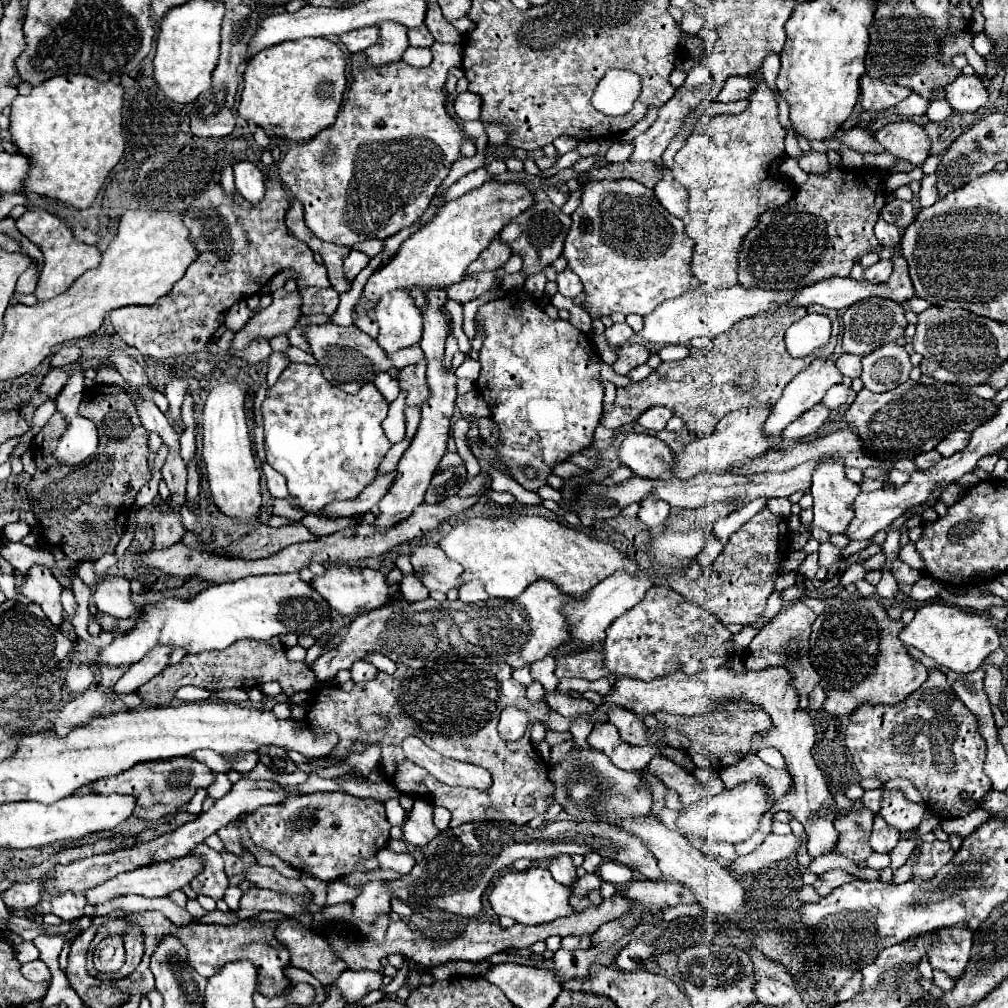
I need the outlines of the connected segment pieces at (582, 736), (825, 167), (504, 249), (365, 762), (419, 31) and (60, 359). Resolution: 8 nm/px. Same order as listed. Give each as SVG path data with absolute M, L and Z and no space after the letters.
M577 719L572 722L570 733L572 734L574 740L575 737L576 743L581 748L590 748L590 744L587 742L587 736L590 734L594 725L584 719Z
M805 152L803 158L799 158L799 166L807 172L807 174L817 174L817 176L827 176L829 174L829 160L827 154L821 152Z
M495 238L489 244L489 248L485 248L473 264L469 264L465 274L475 276L479 272L493 272L493 270L501 268L509 260L509 256L511 256L511 248L507 244L501 244L499 238Z
M369 744L367 750L361 756L351 756L349 760L345 760L341 764L349 764L349 766L357 768L363 776L369 776L369 772L373 768L377 768L379 760L381 760L381 748L379 748L379 744Z
M425 26L419 28L411 28L411 42L409 46L431 46L433 44L433 36L429 36L429 30Z
M61 346L57 350L57 354L53 356L53 360L51 360L51 366L67 368L67 366L75 364L79 358L81 358L81 348L77 348L77 346Z

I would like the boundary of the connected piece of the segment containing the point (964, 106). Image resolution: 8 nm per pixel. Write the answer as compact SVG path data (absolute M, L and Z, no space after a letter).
M959 76L945 86L945 94L955 112L975 112L987 104L987 90L977 76Z

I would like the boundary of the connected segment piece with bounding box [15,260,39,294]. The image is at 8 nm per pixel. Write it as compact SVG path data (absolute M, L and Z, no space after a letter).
M33 260L31 268L17 280L17 294L27 294L27 292L33 292L35 286L37 286L37 278L39 278L39 264L37 260Z

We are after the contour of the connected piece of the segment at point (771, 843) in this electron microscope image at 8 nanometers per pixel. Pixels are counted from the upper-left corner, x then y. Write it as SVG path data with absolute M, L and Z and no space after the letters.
M772 833L763 840L763 844L755 852L751 852L743 858L737 858L733 862L733 872L737 876L751 874L755 870L761 870L777 860L783 860L783 858L795 854L797 848L799 848L799 840L795 836L783 838L783 836Z

